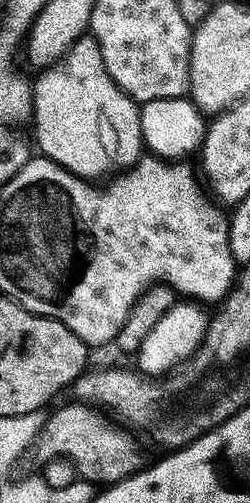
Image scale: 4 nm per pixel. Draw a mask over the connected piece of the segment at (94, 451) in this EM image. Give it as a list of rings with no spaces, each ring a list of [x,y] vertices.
[[[77,399],[72,403],[60,406],[54,414],[51,412],[47,416],[37,439],[28,450],[28,461],[35,467],[41,467],[57,457],[67,457],[74,464],[81,480],[97,483],[102,487],[123,481],[143,468],[142,453],[134,442],[135,436],[128,429],[115,423],[93,405]]]

